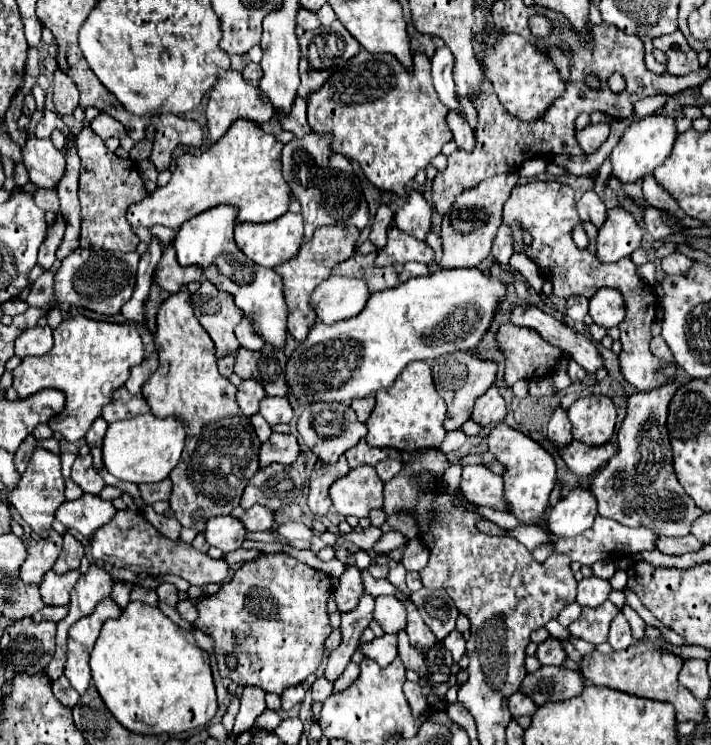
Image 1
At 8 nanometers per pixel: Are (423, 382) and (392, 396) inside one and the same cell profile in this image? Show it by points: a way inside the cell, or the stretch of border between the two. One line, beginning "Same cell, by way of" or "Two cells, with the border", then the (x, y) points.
Same cell, by way of (410, 401)

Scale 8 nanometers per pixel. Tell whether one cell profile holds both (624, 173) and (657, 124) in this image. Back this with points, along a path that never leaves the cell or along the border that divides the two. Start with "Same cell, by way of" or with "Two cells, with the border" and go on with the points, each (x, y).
Same cell, by way of (630, 158)

